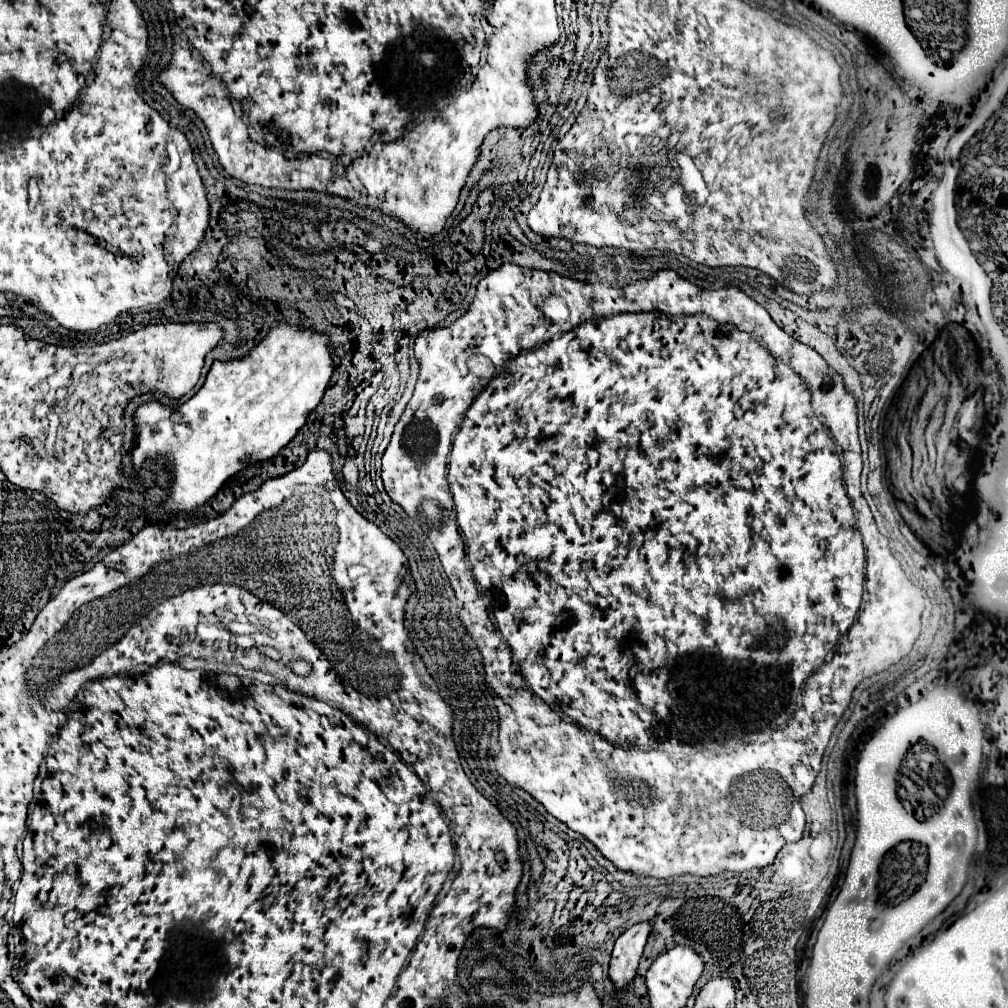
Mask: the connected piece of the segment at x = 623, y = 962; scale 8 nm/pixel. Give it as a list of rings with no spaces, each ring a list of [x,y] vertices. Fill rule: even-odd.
[[[641,921],[617,937],[615,949],[611,955],[611,965],[609,965],[609,977],[611,981],[615,981],[617,989],[623,989],[635,977],[635,971],[651,929],[653,925],[649,921]]]

